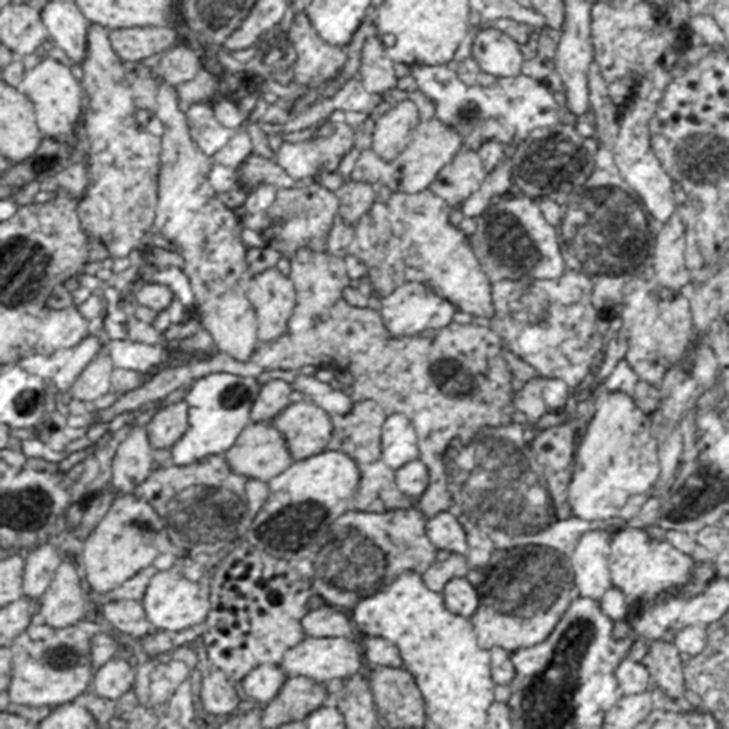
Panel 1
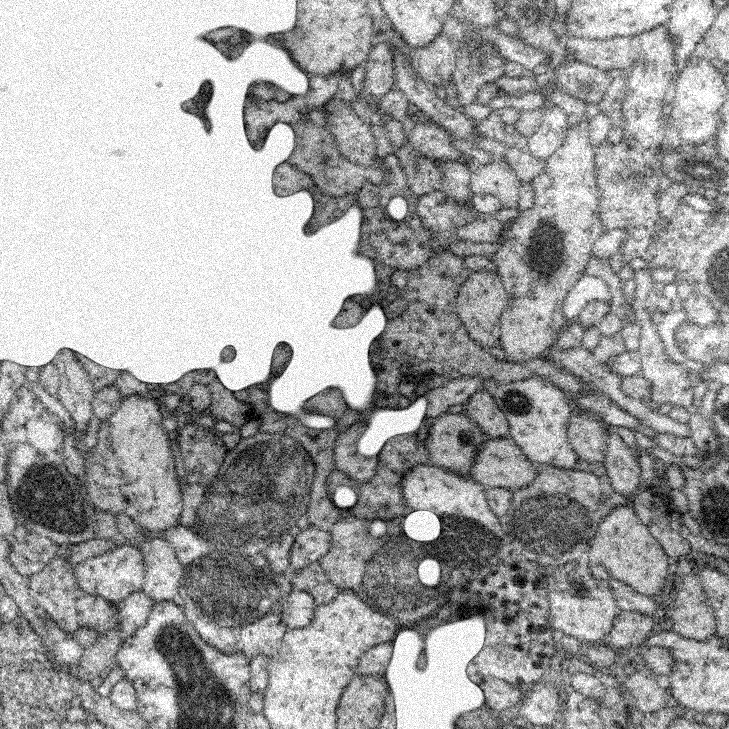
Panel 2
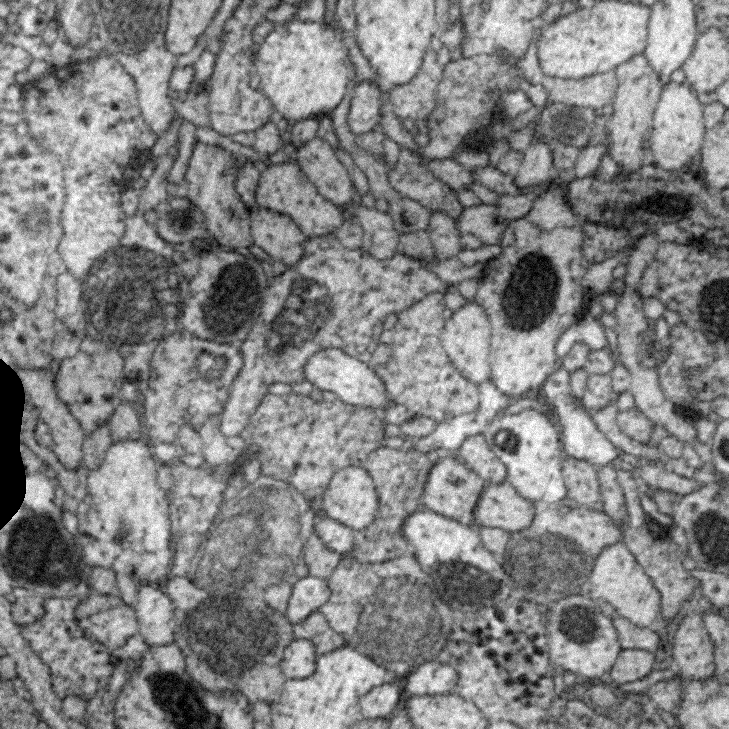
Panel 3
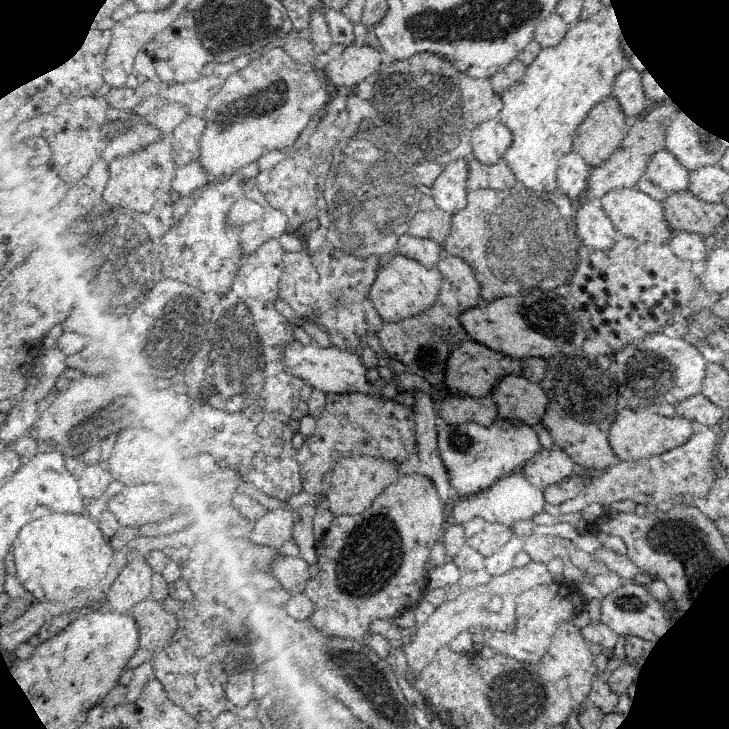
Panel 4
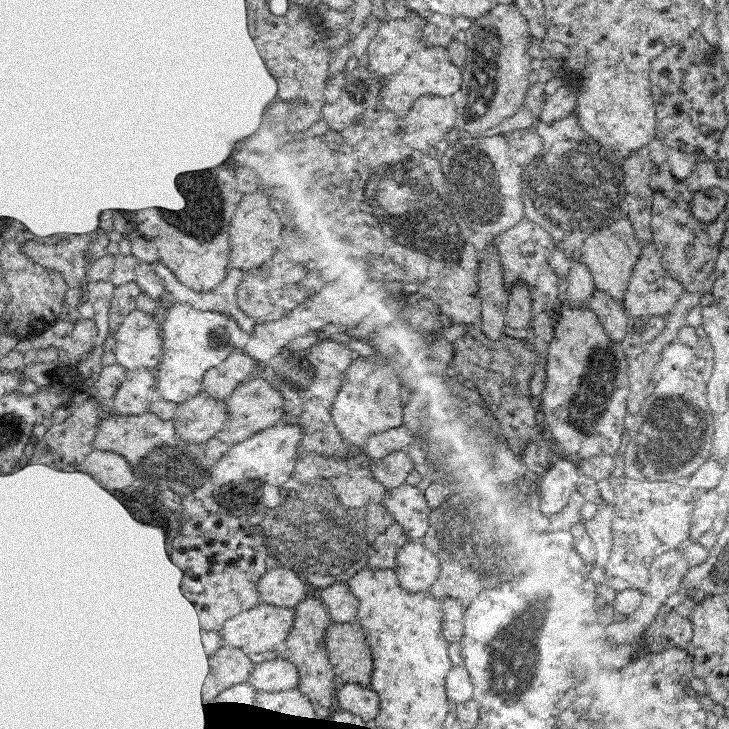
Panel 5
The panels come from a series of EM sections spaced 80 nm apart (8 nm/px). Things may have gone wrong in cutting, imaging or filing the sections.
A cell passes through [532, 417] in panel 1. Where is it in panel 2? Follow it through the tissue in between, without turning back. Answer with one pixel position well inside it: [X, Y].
[223, 407]

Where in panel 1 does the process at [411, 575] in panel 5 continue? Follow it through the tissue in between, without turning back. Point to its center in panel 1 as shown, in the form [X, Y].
[461, 597]

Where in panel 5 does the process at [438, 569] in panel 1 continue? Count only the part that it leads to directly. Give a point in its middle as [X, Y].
[385, 550]

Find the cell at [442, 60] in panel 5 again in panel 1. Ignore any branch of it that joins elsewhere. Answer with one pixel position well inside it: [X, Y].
[435, 145]

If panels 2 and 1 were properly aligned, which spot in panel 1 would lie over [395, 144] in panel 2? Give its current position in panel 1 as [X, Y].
[355, 134]

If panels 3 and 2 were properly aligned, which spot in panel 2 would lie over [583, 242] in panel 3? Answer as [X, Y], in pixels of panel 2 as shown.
[601, 204]

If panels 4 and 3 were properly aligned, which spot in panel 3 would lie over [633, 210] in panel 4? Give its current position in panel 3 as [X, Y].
[449, 720]

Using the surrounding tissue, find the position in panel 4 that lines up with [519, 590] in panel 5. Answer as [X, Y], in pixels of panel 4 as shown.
[444, 53]

